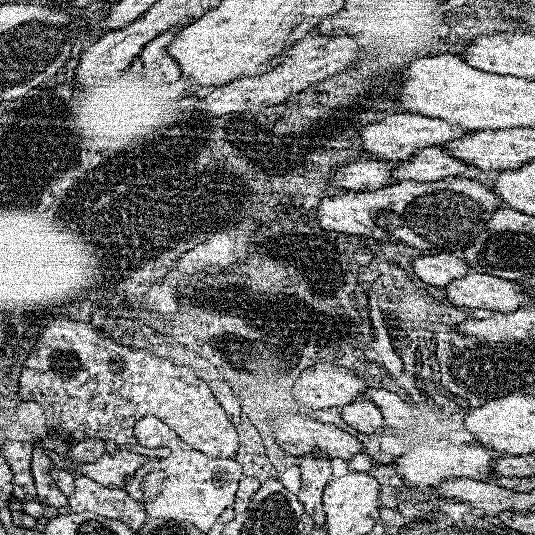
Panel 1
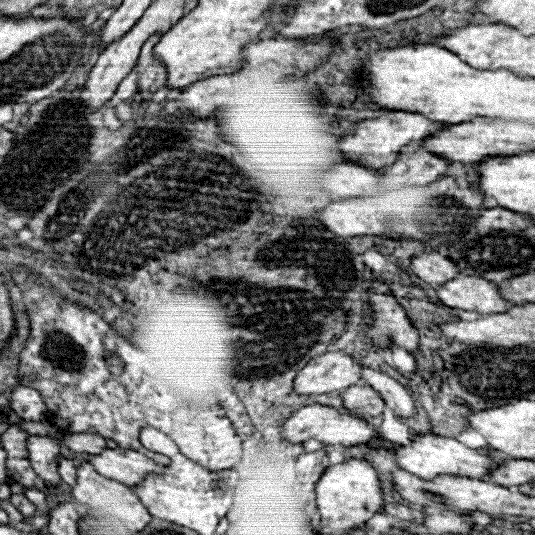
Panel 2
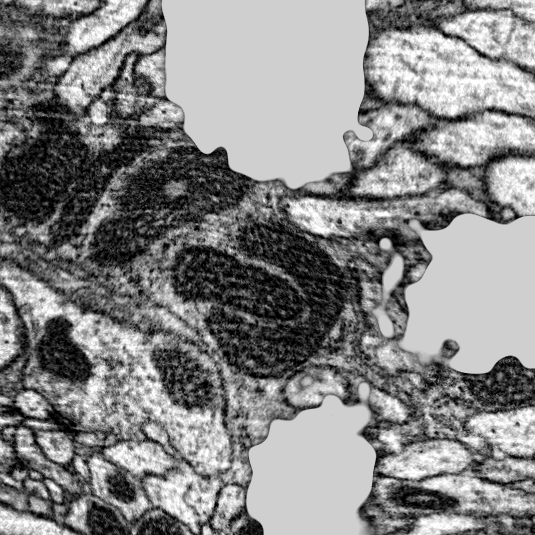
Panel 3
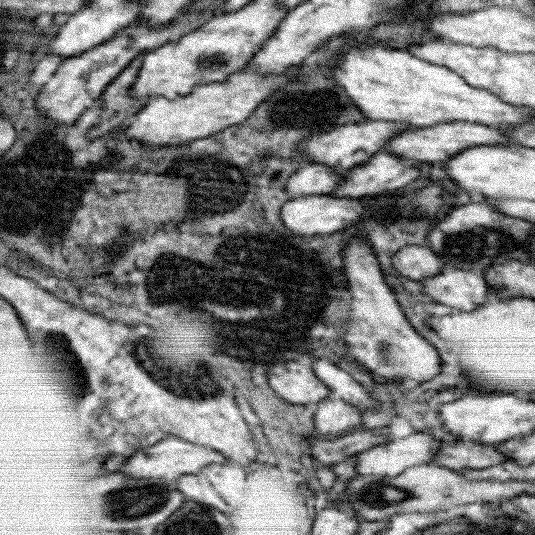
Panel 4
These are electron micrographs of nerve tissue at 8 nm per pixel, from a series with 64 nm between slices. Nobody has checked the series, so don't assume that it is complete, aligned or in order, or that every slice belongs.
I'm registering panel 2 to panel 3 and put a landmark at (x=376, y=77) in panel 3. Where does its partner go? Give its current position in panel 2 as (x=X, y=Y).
(x=358, y=89)

